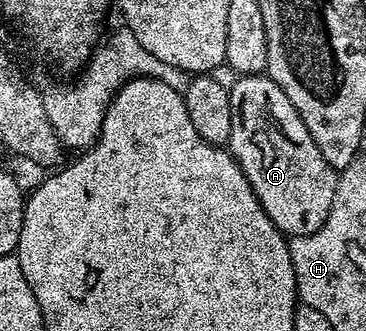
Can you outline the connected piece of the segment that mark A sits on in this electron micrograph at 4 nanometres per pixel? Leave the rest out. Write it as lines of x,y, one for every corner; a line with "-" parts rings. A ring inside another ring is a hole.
242,75
230,89
232,135
228,152
244,171
260,207
287,238
316,231
332,211
338,173
320,155
304,119
288,103
288,95
268,75

